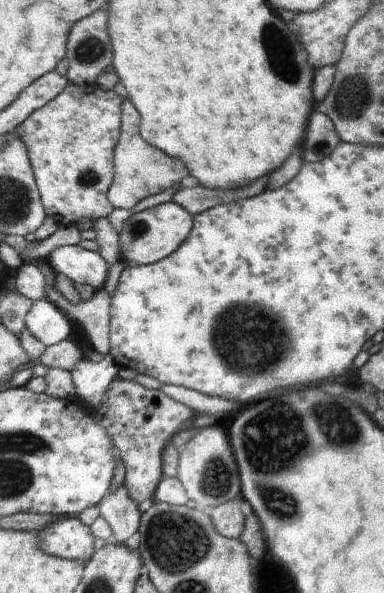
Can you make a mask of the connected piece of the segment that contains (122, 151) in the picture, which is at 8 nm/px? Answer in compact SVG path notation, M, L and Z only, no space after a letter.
M126 100L121 104L122 144L117 144L113 152L113 182L110 186L110 204L114 208L132 208L147 196L158 194L166 188L179 188L182 178L189 170L182 159L168 156L159 148L150 146L139 133L141 116L135 106Z

